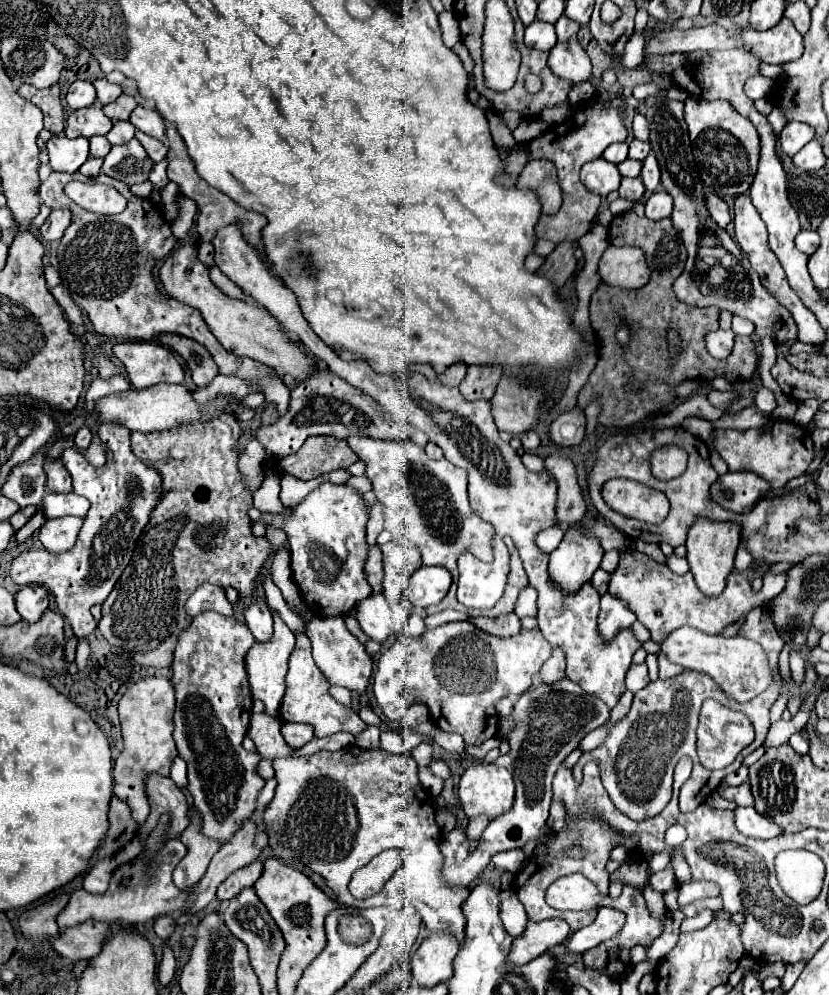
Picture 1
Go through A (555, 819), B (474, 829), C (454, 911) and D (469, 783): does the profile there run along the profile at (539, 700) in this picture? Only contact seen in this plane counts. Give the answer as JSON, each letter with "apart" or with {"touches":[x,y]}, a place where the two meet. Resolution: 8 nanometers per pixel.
{"A":{"touches":[548,811]},"B":{"touches":[481,832]},"C":{"touches":[441,866]},"D":{"touches":[514,791]}}

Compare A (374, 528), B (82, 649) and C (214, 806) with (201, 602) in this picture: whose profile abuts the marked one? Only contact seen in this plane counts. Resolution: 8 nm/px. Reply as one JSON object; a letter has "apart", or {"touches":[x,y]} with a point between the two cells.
{"A":"apart","B":"apart","C":{"touches":[212,610]}}

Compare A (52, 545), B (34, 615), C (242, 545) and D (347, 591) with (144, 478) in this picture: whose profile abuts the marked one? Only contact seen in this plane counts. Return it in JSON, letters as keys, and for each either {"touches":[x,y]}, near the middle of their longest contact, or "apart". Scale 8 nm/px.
{"A":{"touches":[65,550]},"B":{"touches":[39,585]},"C":{"touches":[147,520]},"D":"apart"}

